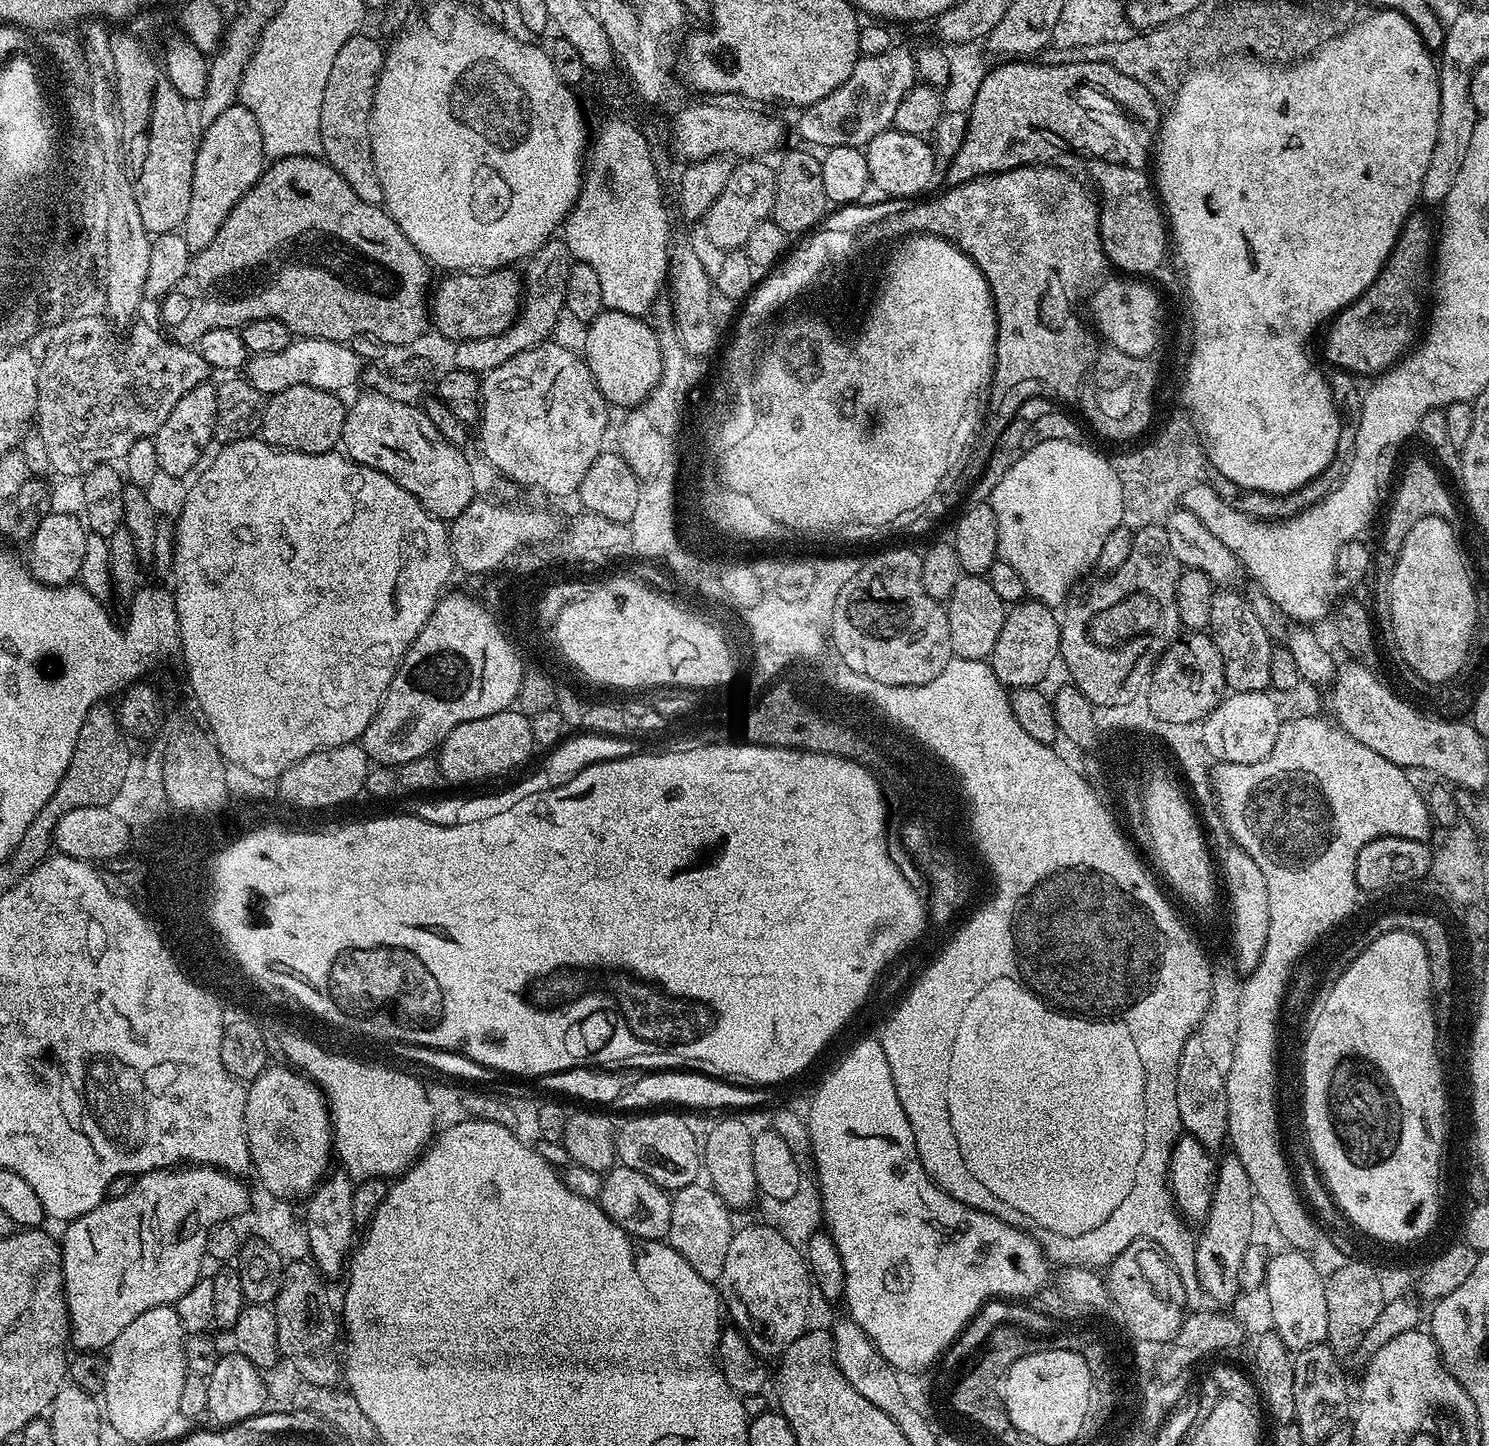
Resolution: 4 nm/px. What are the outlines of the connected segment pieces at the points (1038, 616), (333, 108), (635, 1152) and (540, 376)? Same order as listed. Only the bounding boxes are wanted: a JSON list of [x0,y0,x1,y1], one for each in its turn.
[[990,598,1060,689],[320,34,385,205],[616,1110,702,1190],[480,343,610,496]]

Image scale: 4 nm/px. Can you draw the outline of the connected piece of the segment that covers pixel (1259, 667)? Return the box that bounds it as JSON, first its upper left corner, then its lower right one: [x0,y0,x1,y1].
[1206,591,1274,692]

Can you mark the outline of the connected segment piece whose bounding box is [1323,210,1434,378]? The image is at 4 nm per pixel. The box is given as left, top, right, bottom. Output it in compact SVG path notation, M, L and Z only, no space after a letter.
M1420 210L1413 211L1378 278L1327 325L1323 333L1324 356L1333 369L1372 378L1392 367L1401 356L1408 355L1426 320L1426 289L1433 256L1434 224Z

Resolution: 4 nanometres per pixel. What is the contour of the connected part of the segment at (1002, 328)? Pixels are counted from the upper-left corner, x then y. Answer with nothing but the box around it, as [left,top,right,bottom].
[868,166,1110,438]

